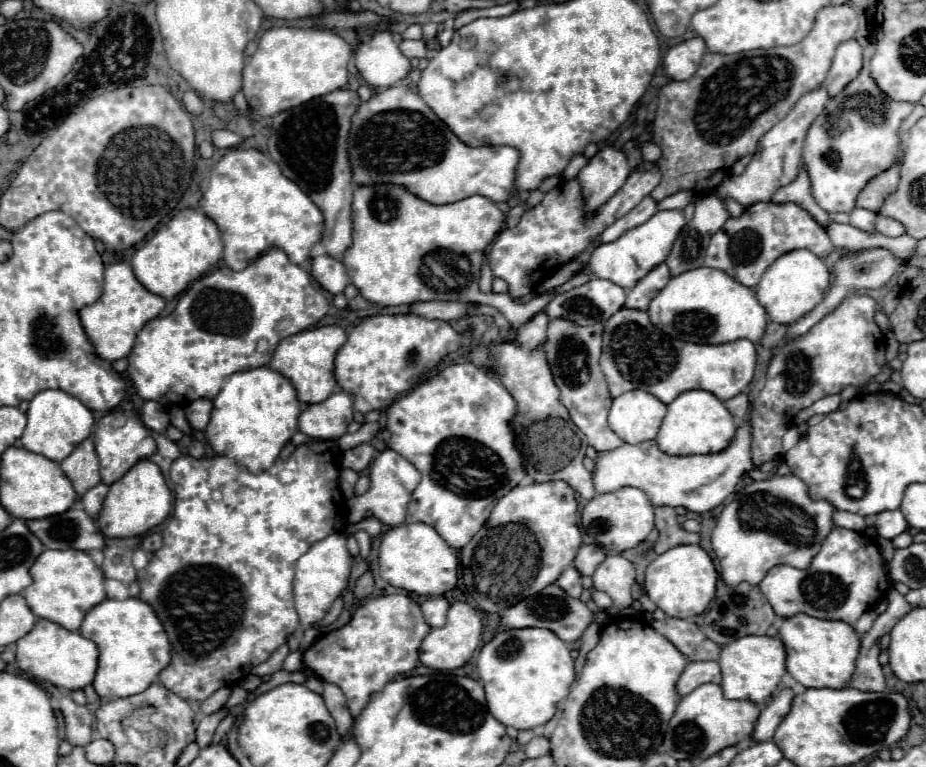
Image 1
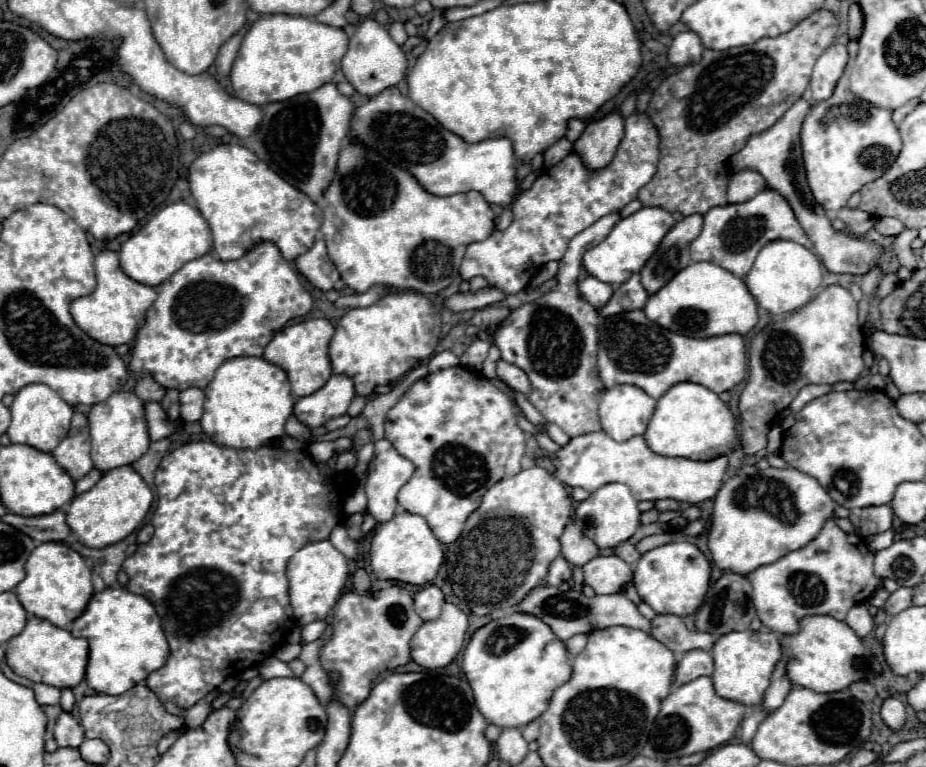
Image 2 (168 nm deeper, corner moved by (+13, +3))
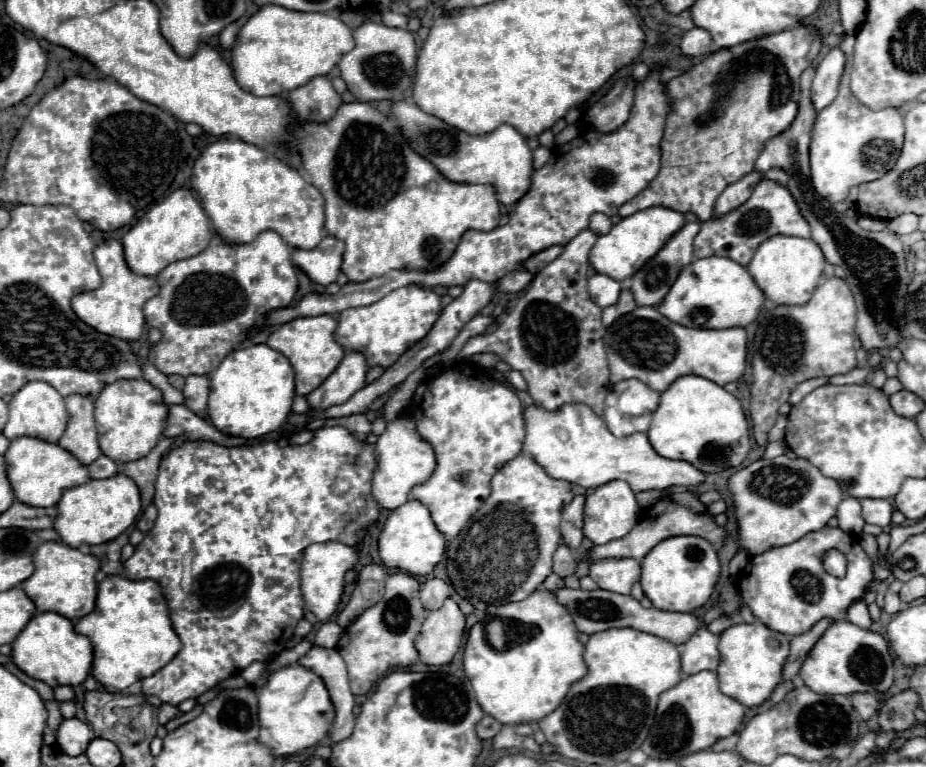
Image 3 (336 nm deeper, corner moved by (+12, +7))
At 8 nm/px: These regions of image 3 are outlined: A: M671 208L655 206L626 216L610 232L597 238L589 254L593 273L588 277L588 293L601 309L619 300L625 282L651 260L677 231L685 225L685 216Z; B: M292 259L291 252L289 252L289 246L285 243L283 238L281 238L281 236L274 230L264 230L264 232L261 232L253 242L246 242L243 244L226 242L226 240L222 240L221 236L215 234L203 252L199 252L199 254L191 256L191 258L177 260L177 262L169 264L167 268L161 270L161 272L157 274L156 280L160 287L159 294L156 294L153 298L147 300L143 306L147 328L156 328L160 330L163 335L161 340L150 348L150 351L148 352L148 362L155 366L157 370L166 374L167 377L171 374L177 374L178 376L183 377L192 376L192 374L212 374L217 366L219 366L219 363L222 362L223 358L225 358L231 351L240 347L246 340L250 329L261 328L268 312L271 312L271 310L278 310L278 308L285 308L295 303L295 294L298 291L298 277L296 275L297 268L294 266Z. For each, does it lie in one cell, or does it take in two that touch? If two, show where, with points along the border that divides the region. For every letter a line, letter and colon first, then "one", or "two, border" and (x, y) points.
A: two, border (593, 272), (604, 273), (622, 283)
B: one

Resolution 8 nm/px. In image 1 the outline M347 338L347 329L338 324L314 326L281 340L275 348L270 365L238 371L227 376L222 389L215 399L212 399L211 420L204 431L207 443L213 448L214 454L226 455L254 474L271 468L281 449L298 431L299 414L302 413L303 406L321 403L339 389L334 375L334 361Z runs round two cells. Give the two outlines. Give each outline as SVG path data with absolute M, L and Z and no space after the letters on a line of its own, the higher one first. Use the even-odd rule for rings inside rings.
M338 324L314 326L281 340L268 366L291 380L301 405L321 403L339 389L334 375L334 361L347 338L347 329Z
M269 366L246 369L227 376L222 389L212 401L211 420L204 431L207 443L213 448L214 454L226 455L254 474L271 468L281 449L298 431L299 414L303 410L303 405L297 398L296 389L291 380Z

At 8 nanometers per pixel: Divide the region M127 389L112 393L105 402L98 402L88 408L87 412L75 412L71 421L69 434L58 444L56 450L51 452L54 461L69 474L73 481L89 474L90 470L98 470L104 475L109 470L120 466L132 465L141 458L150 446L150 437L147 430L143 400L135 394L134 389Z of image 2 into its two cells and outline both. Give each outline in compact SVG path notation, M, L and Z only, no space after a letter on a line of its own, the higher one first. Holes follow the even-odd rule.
M134 389L112 393L105 402L98 402L88 408L86 415L89 426L93 469L104 475L120 466L132 465L141 458L150 446L143 400Z
M75 412L69 434L51 454L54 461L69 474L73 481L80 480L93 470L86 412Z

